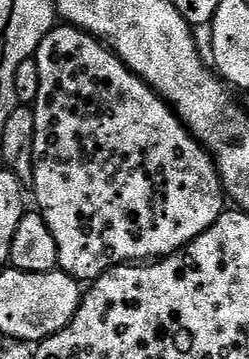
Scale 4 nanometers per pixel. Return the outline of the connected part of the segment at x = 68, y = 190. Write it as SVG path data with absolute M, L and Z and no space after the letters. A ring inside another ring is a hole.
M57 24L45 36L42 44L38 44L34 57L38 64L38 96L32 106L36 163L32 169L30 190L31 193L32 190L36 193L35 209L46 220L46 228L50 228L54 244L58 244L59 269L81 284L91 284L114 266L140 264L145 260L176 254L215 224L218 216L226 209L226 191L220 181L220 171L216 169L213 155L192 137L187 126L176 117L175 110L159 94L155 94L137 74L132 74L130 68L112 49L105 46L100 39L87 34L85 30L67 24Z

